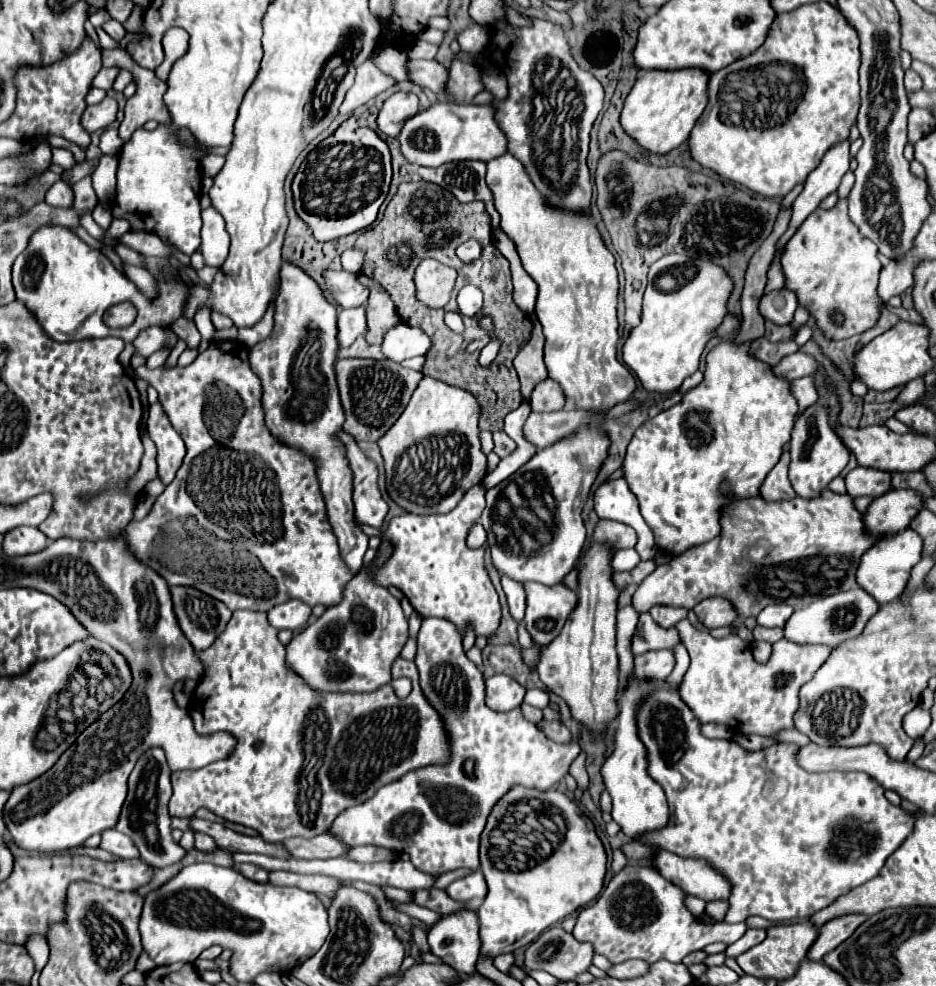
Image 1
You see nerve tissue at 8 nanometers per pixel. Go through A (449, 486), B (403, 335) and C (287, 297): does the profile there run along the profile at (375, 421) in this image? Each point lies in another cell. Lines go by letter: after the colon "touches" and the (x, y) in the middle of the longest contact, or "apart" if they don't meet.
A: touches (403, 410)
B: touches (392, 359)
C: touches (339, 394)

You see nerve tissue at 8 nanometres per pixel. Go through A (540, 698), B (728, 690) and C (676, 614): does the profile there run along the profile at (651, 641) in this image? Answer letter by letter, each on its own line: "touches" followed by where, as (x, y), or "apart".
A: apart
B: touches (677, 633)
C: touches (659, 625)

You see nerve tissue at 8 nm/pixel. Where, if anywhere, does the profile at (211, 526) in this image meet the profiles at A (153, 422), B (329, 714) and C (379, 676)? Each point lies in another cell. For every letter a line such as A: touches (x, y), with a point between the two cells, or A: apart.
A: touches (173, 428)
B: touches (250, 609)
C: touches (341, 594)

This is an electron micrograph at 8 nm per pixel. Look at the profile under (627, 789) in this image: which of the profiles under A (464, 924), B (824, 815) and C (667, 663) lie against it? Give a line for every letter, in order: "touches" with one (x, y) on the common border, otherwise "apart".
A: apart
B: touches (647, 766)
C: touches (644, 680)

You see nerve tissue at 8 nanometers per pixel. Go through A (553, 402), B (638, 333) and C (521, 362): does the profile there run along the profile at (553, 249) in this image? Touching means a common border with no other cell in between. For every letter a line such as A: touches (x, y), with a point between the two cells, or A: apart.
A: touches (559, 385)
B: touches (630, 370)
C: touches (544, 344)

